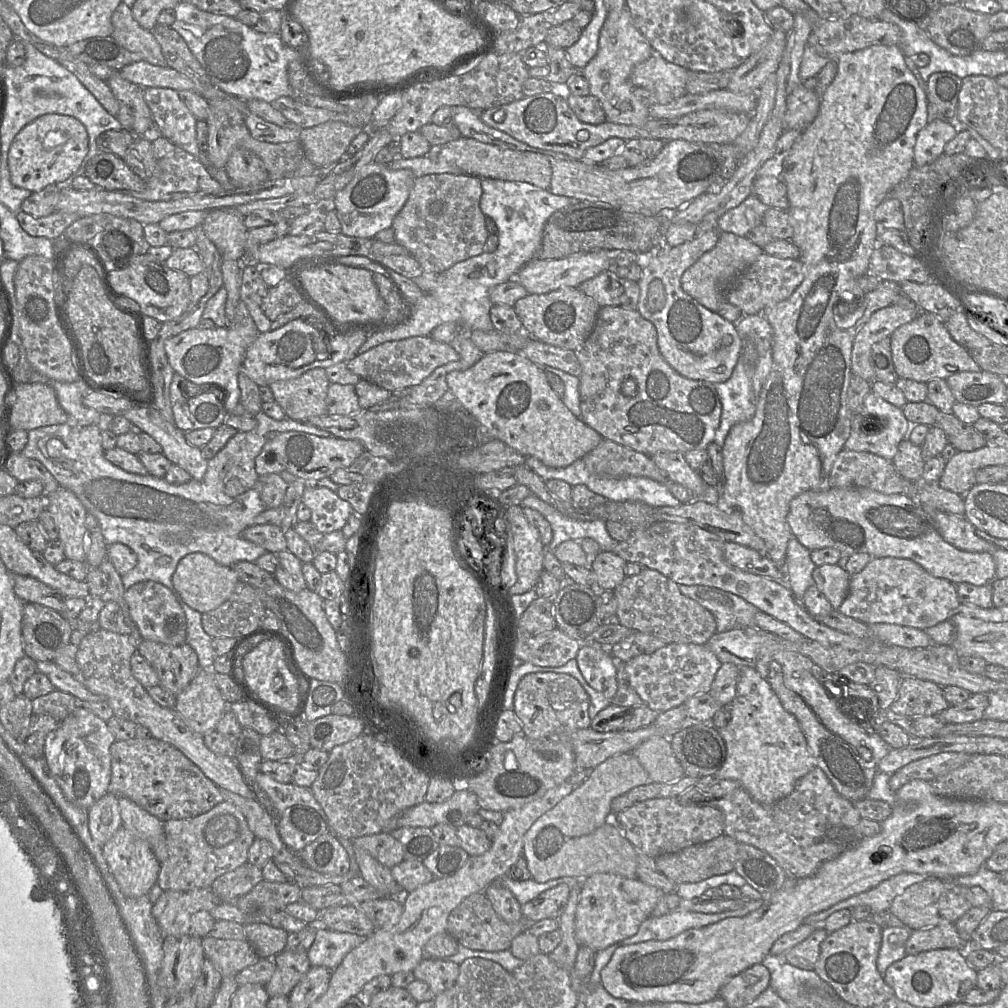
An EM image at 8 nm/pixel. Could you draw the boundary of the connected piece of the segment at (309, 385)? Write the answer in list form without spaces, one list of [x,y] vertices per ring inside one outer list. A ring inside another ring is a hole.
[[[313,368],[299,377],[273,382],[269,387],[273,392],[274,400],[282,407],[287,418],[306,422],[311,417],[327,414],[327,392],[329,384],[330,381],[325,369]]]

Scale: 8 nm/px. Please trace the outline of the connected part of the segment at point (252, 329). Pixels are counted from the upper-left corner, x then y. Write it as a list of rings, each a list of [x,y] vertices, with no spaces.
[[[240,300],[236,307],[235,317],[225,327],[192,328],[167,339],[165,342],[165,351],[175,373],[195,384],[217,384],[226,390],[227,396],[224,400],[224,406],[227,413],[224,423],[240,432],[251,431],[257,426],[254,416],[247,413],[235,416],[231,412],[240,402],[238,374],[241,371],[247,349],[259,334],[247,306]]]

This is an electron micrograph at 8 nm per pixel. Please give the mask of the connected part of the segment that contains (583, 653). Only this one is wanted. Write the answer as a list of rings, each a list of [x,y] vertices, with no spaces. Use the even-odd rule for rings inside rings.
[[[582,643],[577,656],[579,670],[587,683],[611,699],[617,692],[617,663],[606,647]]]

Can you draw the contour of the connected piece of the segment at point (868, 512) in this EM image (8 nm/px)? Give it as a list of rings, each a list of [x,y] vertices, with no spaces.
[[[830,487],[827,491],[807,491],[795,497],[791,503],[787,516],[787,522],[794,536],[804,547],[813,551],[821,548],[835,548],[839,550],[842,557],[849,557],[855,553],[868,553],[873,558],[895,557],[910,559],[919,564],[930,575],[943,578],[957,585],[960,583],[970,583],[976,586],[983,586],[992,583],[996,576],[996,564],[991,552],[967,552],[960,550],[946,542],[935,527],[932,517],[923,509],[923,507],[914,502],[910,497],[902,494],[883,494],[867,488],[834,488]]]

